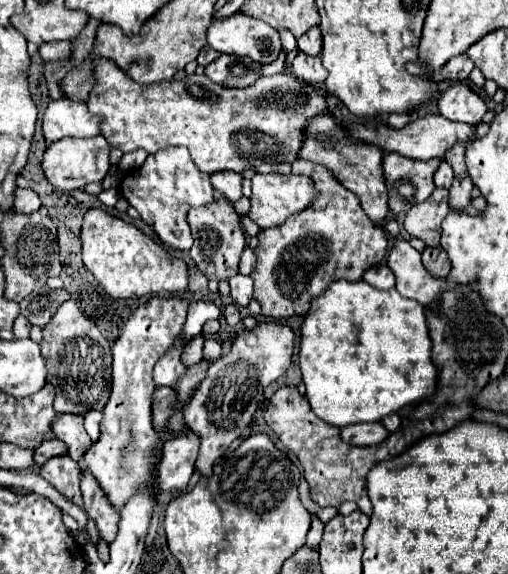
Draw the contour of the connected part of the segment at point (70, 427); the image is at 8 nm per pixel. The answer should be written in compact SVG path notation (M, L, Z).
M60 414L54 420L52 432L58 440L66 442L68 446L68 454L72 460L80 460L84 456L84 452L90 448L90 436L84 430L84 418L78 414Z

